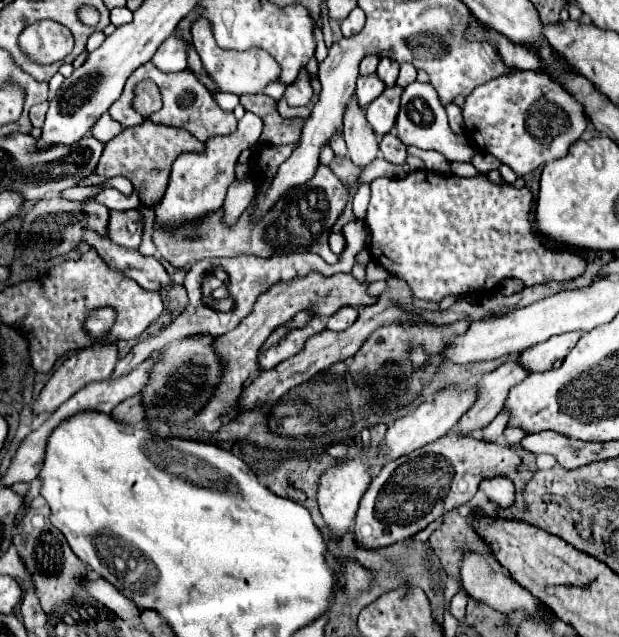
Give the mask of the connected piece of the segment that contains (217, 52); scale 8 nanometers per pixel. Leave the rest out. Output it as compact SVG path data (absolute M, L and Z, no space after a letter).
M200 18L192 24L192 36L194 36L194 48L198 56L202 58L202 64L208 72L208 76L220 86L222 92L232 92L232 94L260 94L270 82L276 82L280 76L280 66L268 52L264 50L246 50L246 52L234 52L234 50L222 50L216 48L210 24Z

